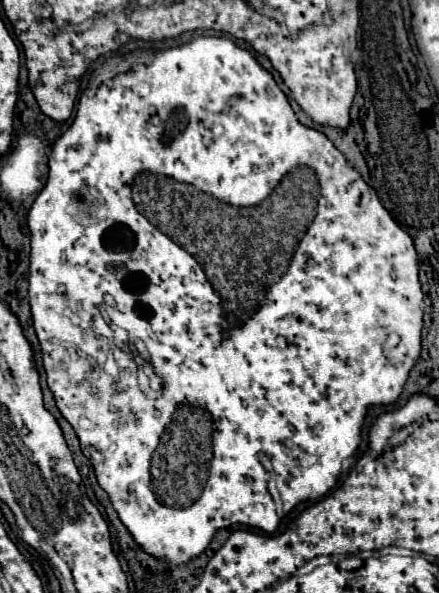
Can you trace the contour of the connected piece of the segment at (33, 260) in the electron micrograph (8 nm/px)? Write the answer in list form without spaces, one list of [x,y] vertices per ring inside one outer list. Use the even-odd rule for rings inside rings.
[[[193,37],[189,43],[183,43],[183,45],[177,45],[177,47],[169,47],[169,49],[163,49],[163,51],[157,51],[157,55],[155,55],[155,61],[151,63],[151,65],[135,65],[135,67],[131,67],[129,71],[125,71],[125,73],[119,73],[119,75],[115,75],[113,79],[107,79],[107,81],[103,81],[99,87],[97,87],[97,93],[91,97],[91,99],[81,99],[81,103],[79,103],[79,109],[77,109],[77,113],[75,113],[75,119],[73,119],[73,123],[71,123],[71,127],[55,141],[55,145],[53,145],[53,149],[51,149],[51,153],[49,153],[49,177],[47,177],[47,183],[45,183],[45,187],[39,191],[39,195],[35,197],[35,201],[33,201],[33,205],[31,205],[31,209],[29,209],[29,215],[27,215],[27,225],[29,225],[29,233],[31,233],[31,253],[29,253],[29,305],[31,305],[31,315],[33,315],[33,327],[35,327],[35,333],[37,333],[37,339],[39,339],[39,345],[41,345],[41,355],[43,355],[43,367],[45,367],[45,371],[47,371],[47,385],[49,385],[49,389],[51,389],[51,393],[53,393],[53,397],[55,397],[55,403],[57,403],[57,409],[61,411],[61,415],[69,421],[69,425],[75,429],[75,433],[77,433],[77,437],[79,437],[79,441],[81,441],[81,449],[83,449],[83,453],[87,455],[87,459],[91,461],[91,465],[93,465],[93,469],[95,469],[95,477],[97,477],[97,483],[107,491],[107,495],[109,495],[109,499],[111,499],[111,503],[113,503],[113,507],[115,507],[115,511],[117,511],[117,515],[119,515],[119,519],[121,519],[121,523],[127,527],[127,531],[131,533],[131,537],[135,539],[135,543],[147,553],[147,555],[151,555],[153,559],[165,559],[165,561],[169,561],[169,563],[175,563],[175,565],[185,565],[187,561],[191,561],[191,559],[195,559],[195,557],[199,557],[205,549],[207,549],[207,545],[211,543],[211,539],[213,539],[213,535],[215,535],[215,531],[217,529],[221,529],[221,527],[229,527],[229,525],[235,525],[235,523],[241,523],[241,525],[249,525],[249,527],[255,527],[255,529],[261,529],[261,531],[265,531],[265,533],[273,533],[277,527],[279,527],[279,515],[277,515],[277,507],[275,507],[275,501],[273,501],[273,497],[271,497],[271,493],[269,493],[269,489],[267,489],[267,483],[269,483],[269,473],[265,471],[265,467],[263,467],[263,463],[261,463],[261,453],[265,453],[265,457],[271,461],[271,465],[273,465],[273,469],[275,469],[275,473],[277,473],[277,479],[281,481],[281,485],[283,485],[283,493],[285,493],[285,497],[289,495],[291,497],[291,505],[297,505],[297,501],[299,503],[303,503],[303,501],[309,501],[309,499],[319,499],[319,497],[323,497],[323,495],[327,495],[335,485],[337,485],[337,481],[339,481],[339,477],[341,477],[341,471],[343,471],[343,465],[345,465],[345,461],[349,459],[349,463],[353,461],[353,457],[355,457],[355,451],[357,451],[357,447],[359,447],[359,443],[361,443],[361,427],[363,427],[363,421],[365,421],[365,415],[367,415],[367,411],[369,411],[369,407],[375,407],[375,405],[379,405],[379,407],[387,407],[387,405],[393,405],[393,403],[397,403],[399,401],[399,395],[401,395],[401,391],[403,391],[403,385],[407,383],[407,377],[409,377],[409,373],[411,373],[411,369],[415,367],[415,363],[419,361],[419,355],[421,355],[421,329],[423,329],[423,291],[421,291],[421,285],[419,285],[419,259],[417,259],[417,251],[415,251],[415,247],[413,247],[413,239],[411,239],[411,235],[409,233],[405,233],[395,221],[393,221],[393,217],[389,215],[389,211],[383,207],[383,203],[379,201],[379,197],[377,197],[377,193],[375,193],[375,189],[373,187],[369,187],[365,181],[363,181],[363,177],[359,175],[359,171],[353,167],[353,165],[349,165],[349,161],[345,159],[345,155],[321,133],[321,131],[317,131],[317,129],[311,129],[311,127],[305,127],[303,123],[299,123],[299,119],[295,117],[295,113],[293,113],[293,109],[291,109],[291,105],[289,105],[289,101],[287,101],[287,97],[285,97],[285,93],[279,89],[279,85],[275,83],[275,79],[273,79],[273,75],[267,71],[267,69],[263,69],[259,63],[257,63],[257,59],[247,51],[247,49],[243,49],[243,47],[239,47],[239,45],[235,45],[235,41],[231,41],[231,39],[227,39],[227,37]],[[151,115],[157,115],[159,117],[159,121],[161,121],[161,127],[153,127],[151,123],[149,123],[149,117]],[[302,165],[313,165],[313,170],[315,171],[317,175],[317,179],[319,181],[320,187],[320,194],[317,200],[317,209],[316,209],[316,216],[313,220],[311,226],[309,227],[307,233],[305,233],[305,236],[303,239],[301,239],[296,247],[295,255],[293,255],[293,261],[291,261],[291,265],[289,265],[289,273],[285,273],[285,277],[281,277],[281,281],[277,281],[277,283],[273,283],[267,291],[265,291],[265,295],[261,297],[259,309],[247,321],[243,323],[241,326],[236,327],[228,327],[228,324],[226,323],[226,316],[225,311],[223,311],[221,307],[222,299],[221,297],[215,292],[213,287],[209,285],[209,281],[207,281],[207,277],[199,263],[196,261],[196,259],[189,254],[185,249],[182,247],[179,247],[176,243],[174,243],[171,238],[167,237],[167,235],[163,235],[161,231],[159,231],[154,225],[150,224],[148,219],[141,215],[141,213],[137,212],[137,209],[135,207],[135,204],[132,200],[132,191],[131,191],[131,183],[133,183],[133,179],[135,179],[135,175],[138,175],[141,172],[152,172],[157,173],[157,175],[165,175],[167,177],[171,177],[175,179],[176,181],[187,183],[195,186],[197,189],[202,190],[205,193],[210,193],[213,197],[219,199],[220,201],[223,201],[225,203],[229,203],[229,205],[233,206],[239,206],[239,207],[248,207],[248,206],[255,206],[259,204],[261,201],[263,201],[265,198],[267,198],[271,191],[277,187],[277,185],[281,181],[281,177],[283,175],[286,175],[293,167],[298,167]],[[105,293],[111,293],[115,299],[117,299],[117,309],[111,309],[111,311],[107,311],[107,315],[109,315],[109,323],[105,323],[103,321],[103,317],[99,315],[99,311],[97,311],[97,305],[103,305],[103,295]],[[107,325],[117,325],[117,327],[125,327],[131,335],[135,335],[137,339],[141,339],[141,341],[145,341],[145,345],[147,345],[147,349],[149,349],[149,353],[151,353],[151,359],[153,359],[153,363],[155,363],[155,367],[157,369],[161,369],[161,375],[165,377],[165,381],[167,381],[167,387],[169,387],[169,391],[173,391],[173,393],[177,393],[177,407],[181,407],[181,409],[177,409],[177,413],[175,413],[175,419],[169,423],[169,417],[165,417],[165,413],[167,413],[167,409],[165,409],[165,393],[163,396],[157,398],[155,400],[155,403],[157,403],[157,407],[161,407],[161,413],[157,411],[157,407],[155,407],[155,403],[151,401],[151,399],[147,399],[141,391],[139,391],[139,387],[137,387],[137,377],[135,377],[135,373],[137,373],[137,363],[135,363],[135,359],[127,353],[127,351],[121,351],[121,349],[117,349],[115,347],[115,343],[113,343],[113,331],[109,329],[109,331],[103,331]],[[85,329],[91,329],[93,333],[91,335],[85,335]],[[103,341],[109,341],[111,343],[111,349],[109,351],[105,351],[103,349]],[[109,355],[113,355],[113,361],[115,361],[115,365],[117,365],[117,375],[115,377],[111,377],[111,375],[107,375],[105,371],[103,371],[103,367],[105,367],[105,361],[107,361],[107,357]],[[189,393],[197,393],[199,395],[199,401],[197,401],[197,405],[195,407],[191,407],[189,405]],[[211,425],[213,425],[213,449],[209,449],[209,441],[211,441]]]

